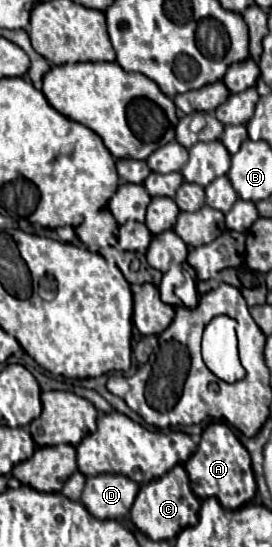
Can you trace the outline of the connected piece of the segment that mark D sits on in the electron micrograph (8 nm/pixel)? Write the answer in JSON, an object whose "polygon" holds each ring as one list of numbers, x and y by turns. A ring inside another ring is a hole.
{"polygon":[[96,475,86,477,82,491,82,505,96,519,122,519,138,493,138,485,124,475]]}

